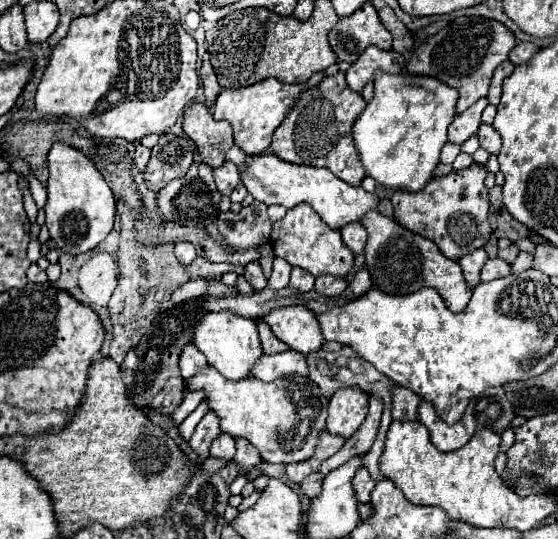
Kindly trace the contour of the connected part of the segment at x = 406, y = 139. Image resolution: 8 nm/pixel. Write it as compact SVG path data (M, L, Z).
M377 71L373 77L373 85L375 85L375 95L353 125L353 139L355 139L357 151L361 153L363 167L369 177L373 177L377 183L385 187L419 191L427 185L435 165L439 163L439 153L447 143L447 127L457 115L455 105L457 105L459 93L435 77L409 75L407 71L401 71L401 73Z

